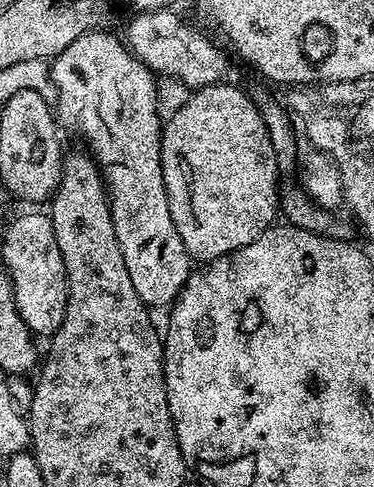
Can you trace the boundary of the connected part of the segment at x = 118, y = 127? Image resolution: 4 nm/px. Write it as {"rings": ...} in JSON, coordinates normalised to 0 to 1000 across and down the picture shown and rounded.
{"rings":[[[302,64],[225,68],[201,80],[201,88],[190,88],[190,97],[179,97],[179,105],[139,119],[136,148],[152,181],[147,238],[171,271],[176,265],[227,287],[225,304],[275,349],[307,491],[318,499],[318,515],[329,515],[329,540],[340,540],[340,565],[350,565],[350,583],[361,587],[372,614],[401,630],[452,630],[481,610],[484,593],[500,581],[511,530],[489,507],[489,491],[479,491],[479,474],[468,474],[468,450],[457,450],[447,384],[436,376],[436,240],[420,234],[422,160],[356,111],[326,78],[324,84]]]}

